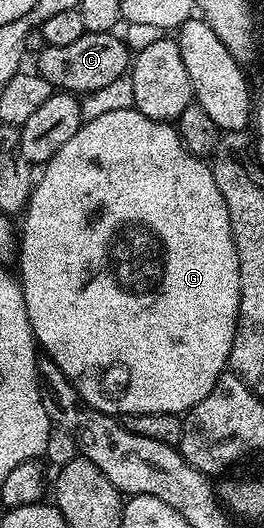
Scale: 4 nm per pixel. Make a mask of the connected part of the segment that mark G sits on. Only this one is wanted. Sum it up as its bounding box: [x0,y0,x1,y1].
[16,107,242,417]

